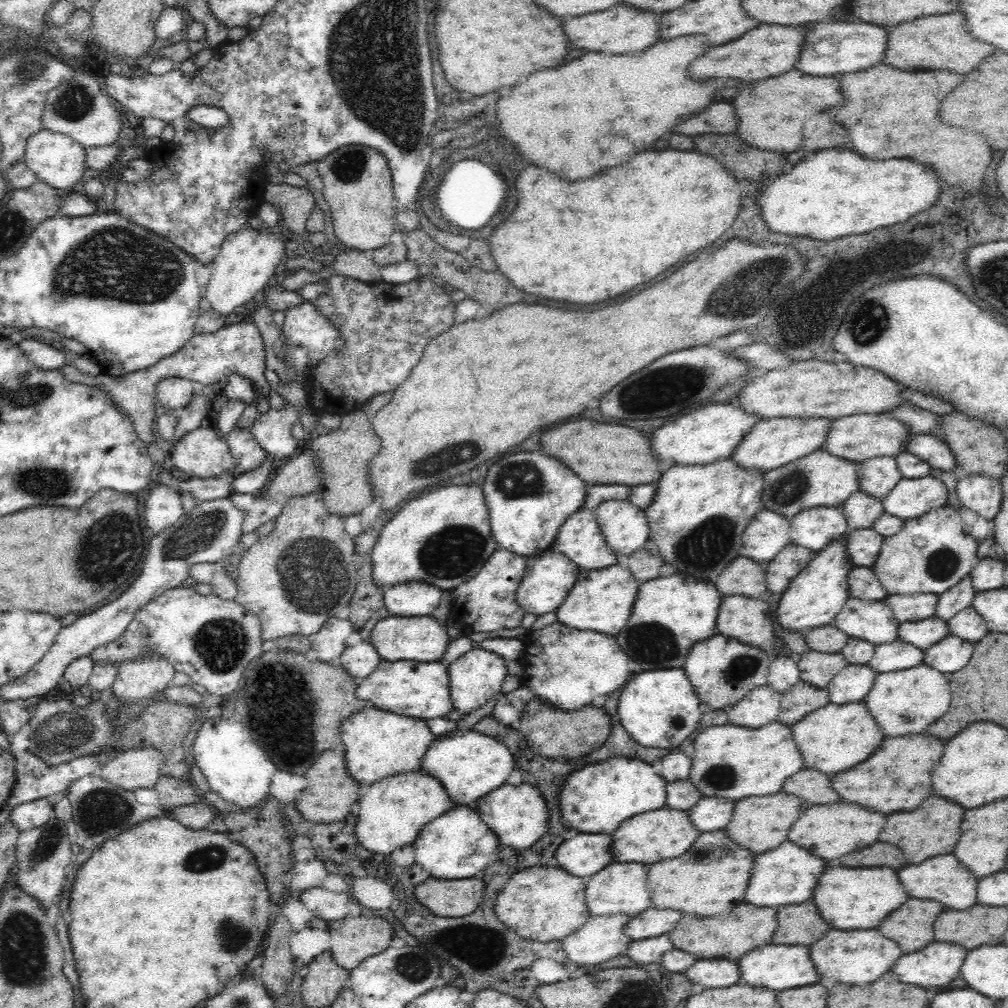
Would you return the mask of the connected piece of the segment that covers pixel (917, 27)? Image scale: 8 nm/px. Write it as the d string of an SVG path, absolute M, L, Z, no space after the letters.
M959 10L891 26L887 44L881 63L900 70L952 70L956 74L966 74L974 70L988 54L996 52L994 46L968 36L963 14Z

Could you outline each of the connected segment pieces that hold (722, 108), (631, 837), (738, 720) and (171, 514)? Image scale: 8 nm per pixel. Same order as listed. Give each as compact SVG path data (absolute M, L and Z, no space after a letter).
M712 104L702 114L688 118L680 126L676 126L672 132L696 136L701 134L718 133L721 135L734 134L736 128L736 116L730 104Z
M664 806L621 822L618 830L612 833L612 858L616 862L637 862L647 866L661 860L678 858L696 842L700 833L690 821L687 810L672 810Z
M766 683L744 694L744 698L725 712L730 724L757 729L777 721L780 702L780 693Z
M164 478L162 479L162 484L151 487L151 494L145 501L146 508L144 508L144 520L148 523L148 528L157 535L162 532L168 526L174 525L185 513L180 501L180 493L178 490L170 486L164 486Z

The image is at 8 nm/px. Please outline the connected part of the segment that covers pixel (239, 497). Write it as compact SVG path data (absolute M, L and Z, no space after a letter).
M233 492L229 495L234 508L246 515L241 525L240 535L252 531L270 520L276 519L283 514L283 502L280 500L268 500L258 498L254 494L238 494Z

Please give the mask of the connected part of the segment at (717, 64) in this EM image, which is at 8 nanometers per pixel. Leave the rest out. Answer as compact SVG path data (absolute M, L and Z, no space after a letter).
M764 24L750 30L744 36L736 40L724 43L724 46L710 48L706 54L696 58L692 66L688 68L688 76L692 80L704 80L704 78L732 78L738 82L750 82L750 80L764 80L784 74L795 68L796 61L803 48L804 28L800 26L782 26L780 24Z

